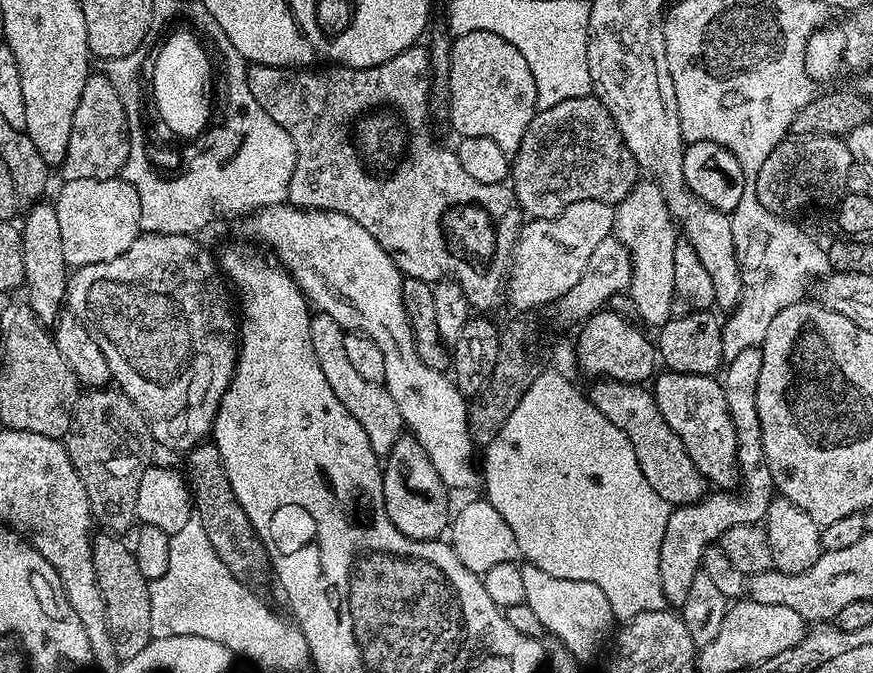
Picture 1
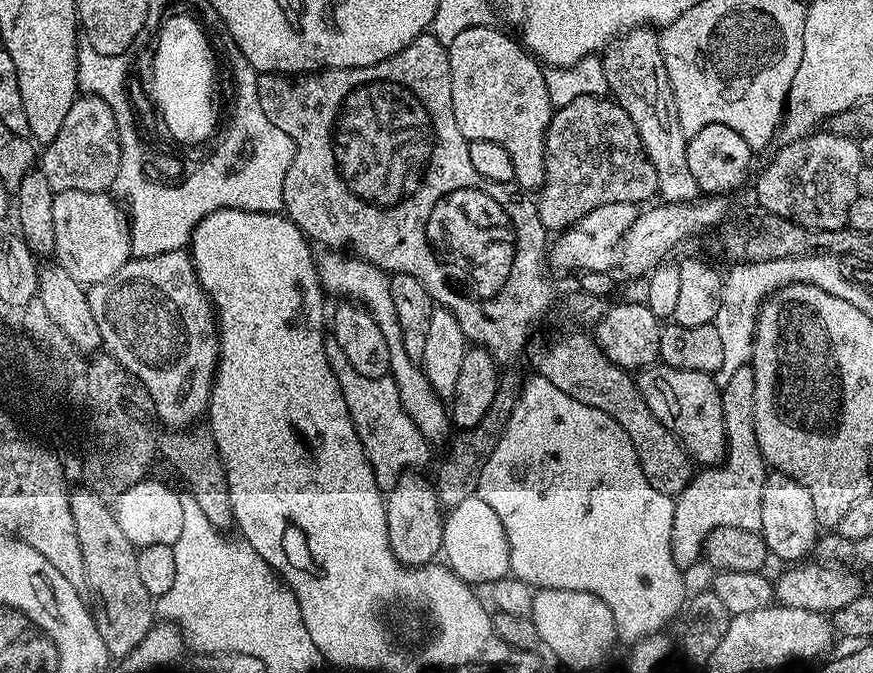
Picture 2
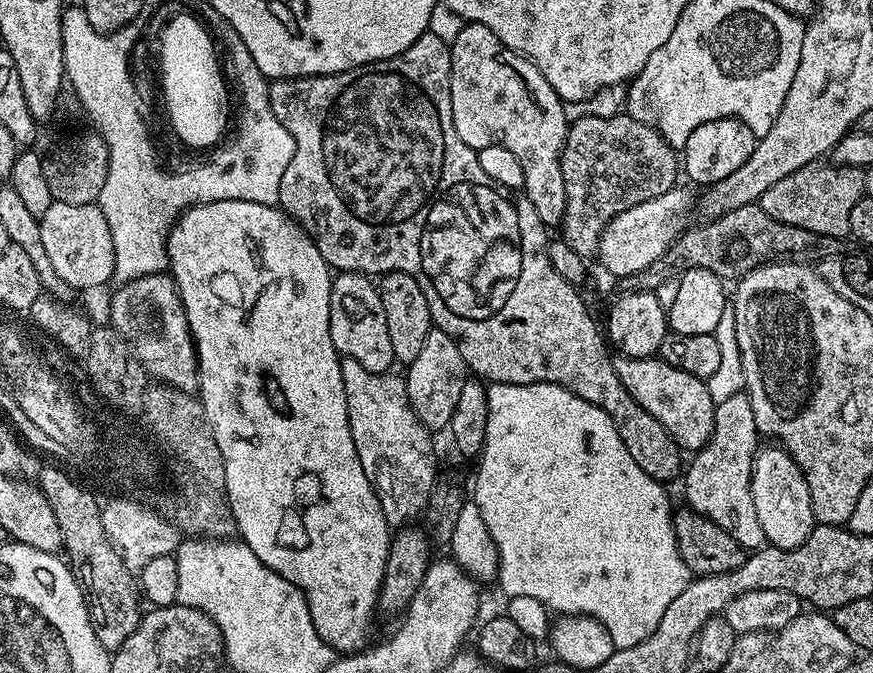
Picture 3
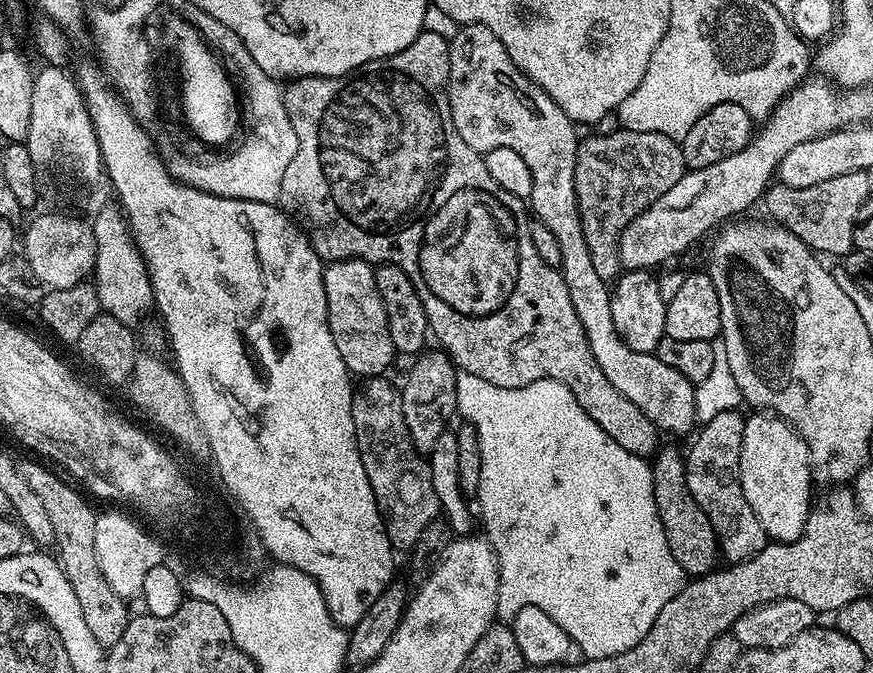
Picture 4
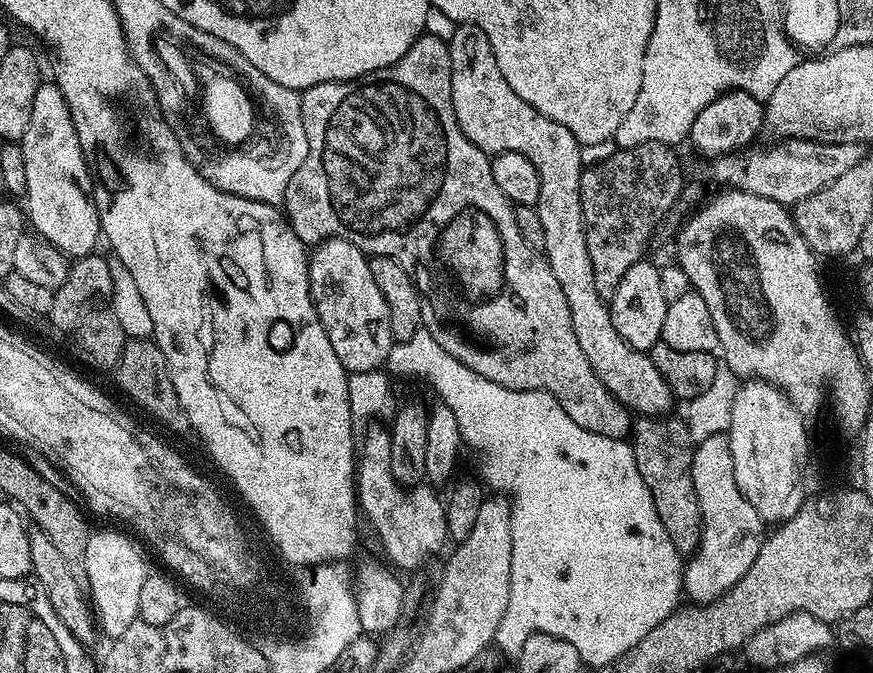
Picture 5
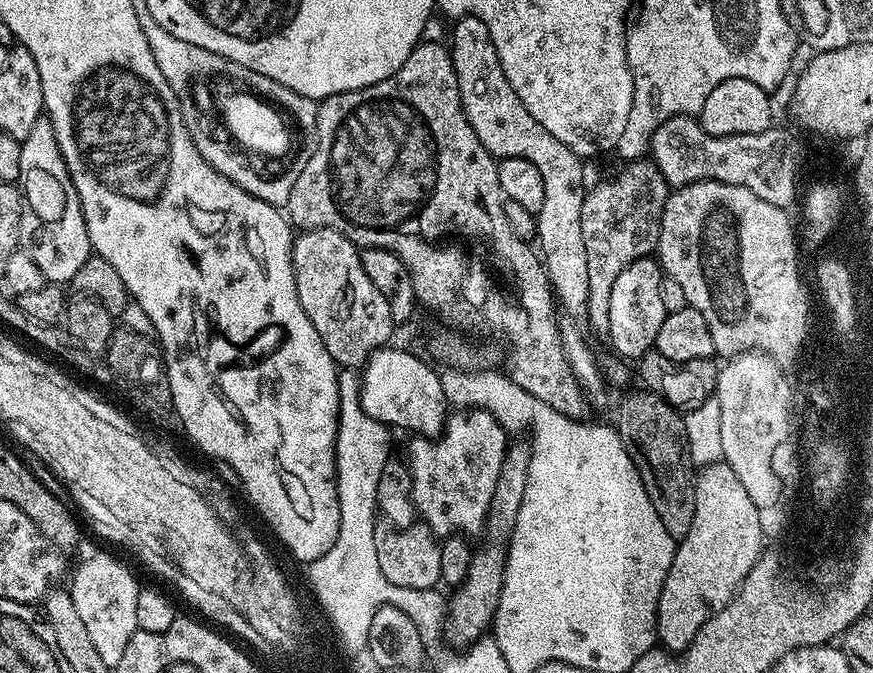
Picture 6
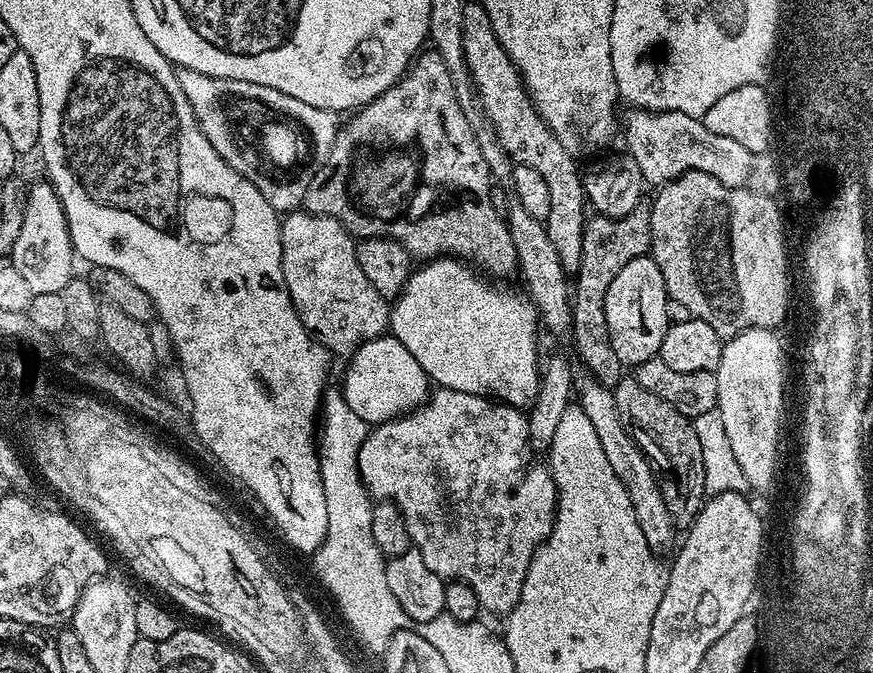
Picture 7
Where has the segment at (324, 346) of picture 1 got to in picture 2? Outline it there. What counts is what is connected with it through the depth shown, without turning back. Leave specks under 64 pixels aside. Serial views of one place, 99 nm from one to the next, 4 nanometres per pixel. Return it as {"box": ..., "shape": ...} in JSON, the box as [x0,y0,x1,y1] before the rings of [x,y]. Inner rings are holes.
{"box":[324,335,430,490],"shape":[[[327,335],[324,339],[326,346],[326,360],[330,363],[335,378],[342,390],[342,396],[346,401],[347,412],[351,416],[352,424],[355,426],[359,440],[362,442],[364,453],[367,460],[374,470],[375,482],[382,490],[389,490],[396,484],[398,478],[407,471],[423,469],[423,465],[430,458],[430,444],[414,425],[413,419],[410,418],[402,406],[401,395],[398,394],[397,384],[391,376],[383,376],[382,378],[370,379],[364,374],[359,374],[358,370],[350,363],[350,358],[343,353],[342,346],[338,344],[338,340],[332,335]]]}

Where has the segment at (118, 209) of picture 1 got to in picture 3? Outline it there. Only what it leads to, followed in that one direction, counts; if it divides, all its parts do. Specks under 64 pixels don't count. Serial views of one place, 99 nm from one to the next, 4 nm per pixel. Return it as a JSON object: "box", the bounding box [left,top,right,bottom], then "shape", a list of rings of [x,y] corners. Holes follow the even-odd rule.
{"box":[39,202,114,289],"shape":[[[53,202],[50,210],[46,210],[44,215],[39,217],[39,222],[42,246],[46,249],[46,255],[50,257],[50,263],[54,265],[54,274],[58,274],[58,278],[62,278],[62,282],[66,282],[69,289],[100,288],[112,280],[114,238],[110,236],[110,226],[106,226],[106,218],[99,206],[96,204],[70,206],[66,202]]]}

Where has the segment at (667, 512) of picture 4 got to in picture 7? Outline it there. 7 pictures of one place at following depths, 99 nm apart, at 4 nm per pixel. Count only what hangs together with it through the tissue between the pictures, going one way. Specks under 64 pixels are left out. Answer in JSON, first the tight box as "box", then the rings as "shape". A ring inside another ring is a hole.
{"box":[614,374,706,530],"shape":[[[628,374],[615,381],[614,391],[621,422],[643,452],[643,459],[647,463],[649,460],[658,473],[661,496],[673,525],[681,530],[691,528],[706,503],[702,447],[693,421],[658,394],[646,390],[646,386],[636,381],[635,375]]]}

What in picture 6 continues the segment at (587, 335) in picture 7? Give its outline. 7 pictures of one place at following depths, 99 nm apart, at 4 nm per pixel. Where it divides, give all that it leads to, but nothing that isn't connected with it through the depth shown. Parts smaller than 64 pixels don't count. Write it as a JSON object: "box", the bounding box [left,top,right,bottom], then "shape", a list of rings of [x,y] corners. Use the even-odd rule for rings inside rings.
{"box":[582,158,670,334],"shape":[[[648,158],[623,165],[617,176],[587,189],[582,208],[582,236],[586,242],[586,271],[590,274],[590,294],[586,313],[601,334],[610,326],[610,294],[618,274],[634,262],[651,257],[661,243],[662,210],[668,201],[670,185]]]}

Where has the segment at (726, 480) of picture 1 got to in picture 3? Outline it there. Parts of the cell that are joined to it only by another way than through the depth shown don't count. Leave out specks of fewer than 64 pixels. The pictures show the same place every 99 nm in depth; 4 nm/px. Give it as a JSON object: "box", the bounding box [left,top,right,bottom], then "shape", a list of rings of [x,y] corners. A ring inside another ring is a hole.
{"box":[614,355,716,454],"shape":[[[617,355],[614,359],[614,370],[618,378],[622,378],[622,386],[643,406],[664,429],[671,434],[674,442],[681,449],[695,454],[710,438],[714,430],[714,410],[716,404],[710,398],[710,390],[705,381],[694,378],[694,374],[686,374],[686,370],[678,370],[659,358],[639,360],[629,356]]]}

